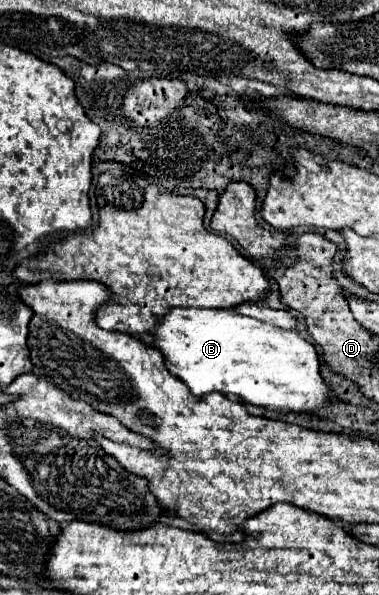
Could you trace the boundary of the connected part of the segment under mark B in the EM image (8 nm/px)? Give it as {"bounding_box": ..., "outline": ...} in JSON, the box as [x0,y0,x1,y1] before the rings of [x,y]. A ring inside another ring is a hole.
{"bounding_box":[152,307,332,413],"outline":[[[176,307],[162,319],[158,329],[154,329],[152,337],[154,337],[154,347],[158,347],[164,353],[166,367],[170,369],[170,373],[182,379],[190,387],[190,391],[198,397],[212,391],[218,391],[224,395],[232,393],[256,407],[294,411],[294,413],[320,411],[332,403],[332,389],[320,373],[316,347],[308,343],[298,331],[286,331],[286,329],[274,327],[270,323],[244,317],[232,309],[228,311],[228,309]]]}

